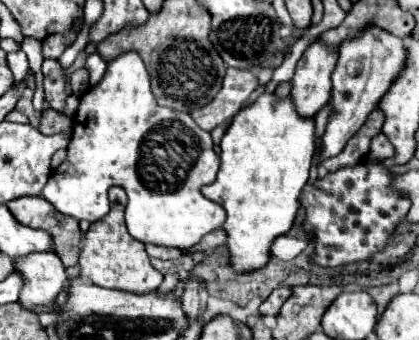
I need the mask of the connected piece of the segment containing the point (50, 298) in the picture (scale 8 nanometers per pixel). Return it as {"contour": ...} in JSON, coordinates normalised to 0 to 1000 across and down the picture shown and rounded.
{"contour":[[[81,744],[67,762],[38,762],[38,797],[57,815],[57,844],[48,856],[43,891],[57,909],[110,903],[119,921],[143,921],[134,897],[138,862],[158,838],[153,779],[129,744]]]}

